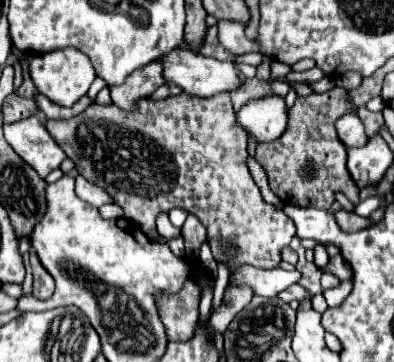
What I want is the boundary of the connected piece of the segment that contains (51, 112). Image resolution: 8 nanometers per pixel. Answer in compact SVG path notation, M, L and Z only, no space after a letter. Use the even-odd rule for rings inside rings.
M40 93L34 97L34 101L36 101L38 111L42 111L46 119L72 119L72 117L80 115L86 107L92 105L90 97L82 97L82 99L76 101L76 105L72 105L72 107L60 107L60 105L54 105L52 101L48 101L48 99L46 99L44 95L40 95Z

